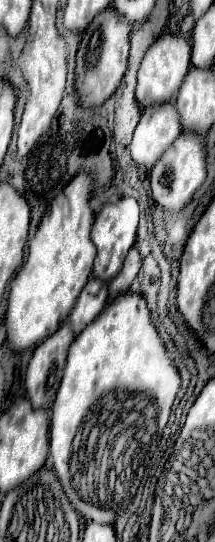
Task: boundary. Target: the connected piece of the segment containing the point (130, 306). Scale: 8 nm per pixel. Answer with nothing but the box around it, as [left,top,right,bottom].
[50,292,180,524]

